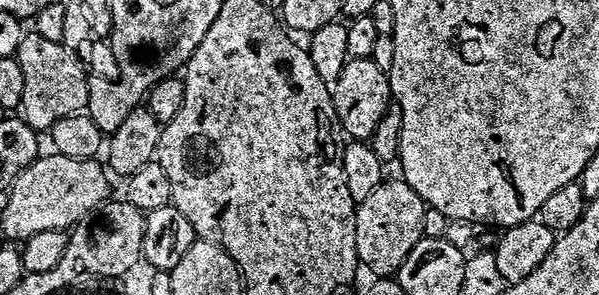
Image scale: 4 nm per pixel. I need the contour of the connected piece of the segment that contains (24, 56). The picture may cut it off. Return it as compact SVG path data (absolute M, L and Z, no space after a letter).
M33 30L22 37L16 53L20 62L20 71L24 74L24 98L20 116L28 126L37 130L49 130L60 118L68 114L86 112L88 102L88 71L82 60L70 48L65 48L62 40L52 42L49 38L40 38Z

